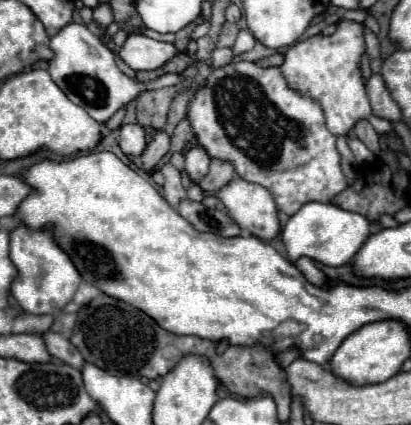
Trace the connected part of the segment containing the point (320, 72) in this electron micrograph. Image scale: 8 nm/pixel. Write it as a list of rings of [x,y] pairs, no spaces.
[[[339,22],[335,34],[313,36],[313,38],[307,38],[307,40],[291,46],[285,52],[285,62],[279,66],[291,88],[321,102],[321,108],[323,108],[325,120],[327,120],[327,128],[335,136],[339,136],[339,134],[347,136],[349,130],[355,126],[355,122],[359,122],[363,118],[369,120],[379,134],[395,132],[395,128],[389,120],[377,118],[371,112],[371,106],[369,106],[369,100],[365,94],[365,86],[361,80],[361,70],[359,70],[359,60],[361,60],[363,52],[365,52],[363,24]]]

